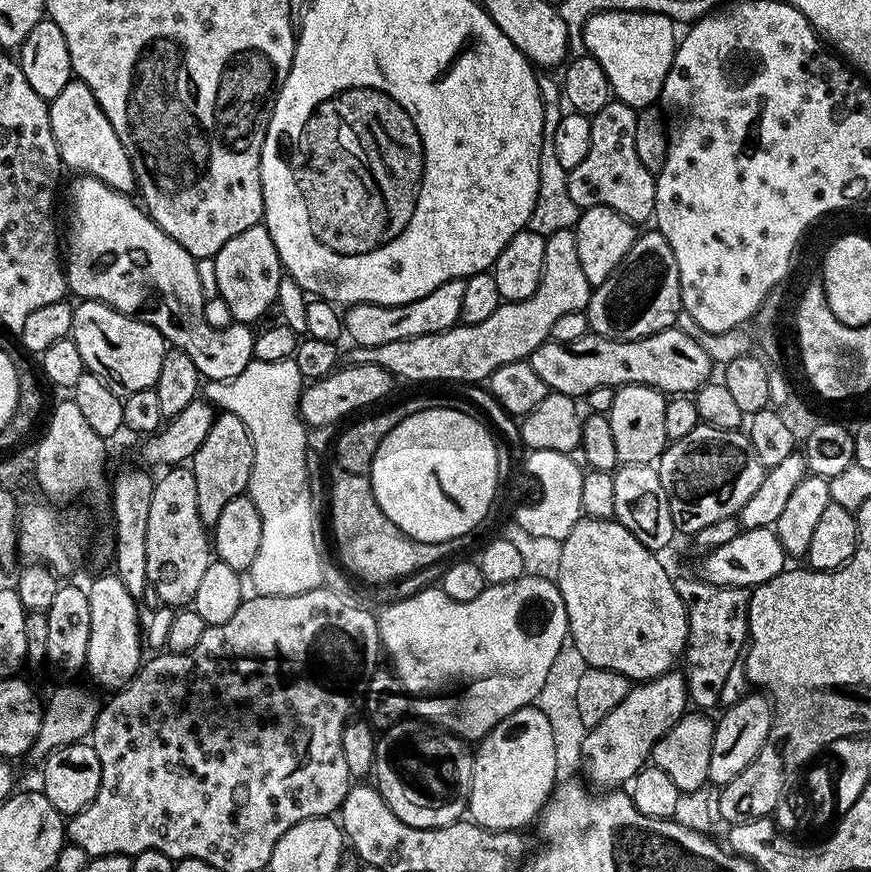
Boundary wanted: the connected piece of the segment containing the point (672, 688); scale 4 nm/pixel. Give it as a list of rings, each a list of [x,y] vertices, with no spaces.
[[[673,670],[653,680],[633,683],[626,698],[618,702],[618,706],[614,706],[610,714],[606,714],[606,718],[602,718],[598,726],[587,729],[581,746],[583,771],[588,771],[589,778],[600,784],[596,786],[627,785],[632,777],[649,763],[652,747],[678,723],[681,716],[685,715],[687,708],[684,707],[689,707],[689,704],[688,682],[683,671]]]

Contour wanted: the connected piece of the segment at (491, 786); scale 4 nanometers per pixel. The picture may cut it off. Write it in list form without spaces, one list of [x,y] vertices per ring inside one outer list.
[[[529,706],[514,710],[514,714],[510,714],[506,718],[502,718],[502,722],[498,722],[498,726],[494,726],[488,731],[488,735],[479,741],[478,747],[475,749],[472,758],[472,785],[470,786],[470,794],[468,795],[468,811],[472,823],[479,824],[481,828],[489,832],[510,832],[513,830],[523,829],[523,824],[528,824],[539,817],[541,810],[548,803],[553,788],[556,787],[555,780],[555,750],[554,750],[554,733],[551,729],[550,719],[546,718],[546,714],[537,706]]]

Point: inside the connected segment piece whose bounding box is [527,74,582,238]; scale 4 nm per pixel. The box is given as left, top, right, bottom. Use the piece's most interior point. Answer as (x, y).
(554, 210)

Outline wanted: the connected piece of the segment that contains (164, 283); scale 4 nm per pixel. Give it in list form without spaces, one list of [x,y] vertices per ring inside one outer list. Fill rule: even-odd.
[[[93,176],[77,180],[80,181],[72,192],[72,200],[76,203],[72,208],[72,237],[68,244],[66,240],[66,275],[71,295],[85,300],[100,300],[122,314],[145,320],[164,335],[171,347],[186,353],[205,381],[227,384],[236,380],[254,359],[256,332],[253,325],[214,326],[206,322],[205,298],[196,269],[196,257],[167,236],[131,195],[115,192]]]

